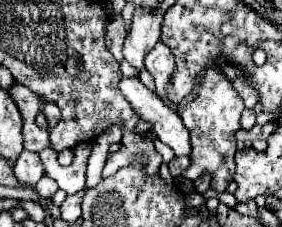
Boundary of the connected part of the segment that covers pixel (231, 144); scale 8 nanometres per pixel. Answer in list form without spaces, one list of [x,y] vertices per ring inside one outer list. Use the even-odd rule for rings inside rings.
[[[209,69],[201,79],[197,99],[193,99],[181,111],[181,119],[191,133],[191,147],[193,147],[191,165],[183,171],[182,177],[195,181],[199,179],[199,175],[211,175],[211,189],[215,189],[217,193],[225,191],[235,173],[235,151],[237,151],[235,131],[239,129],[239,117],[243,109],[245,105],[239,99],[237,91],[233,89],[231,81],[221,71]]]

